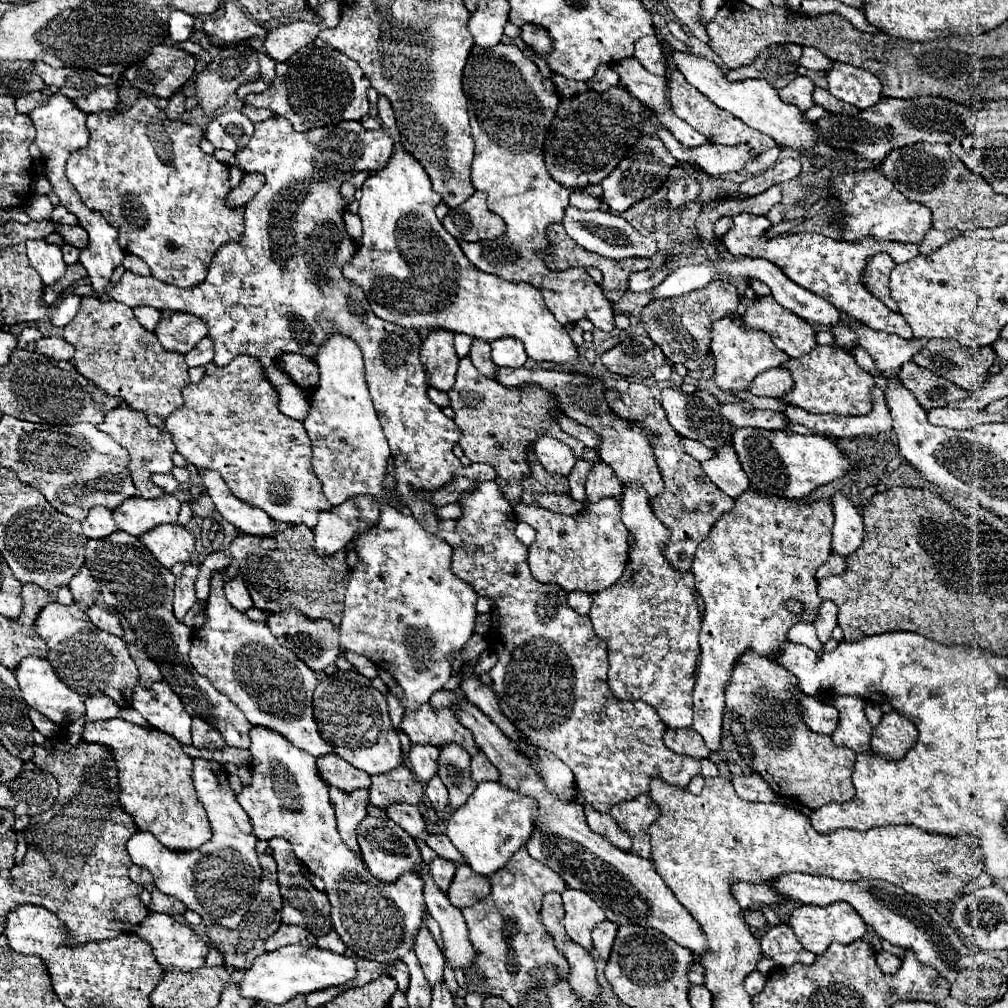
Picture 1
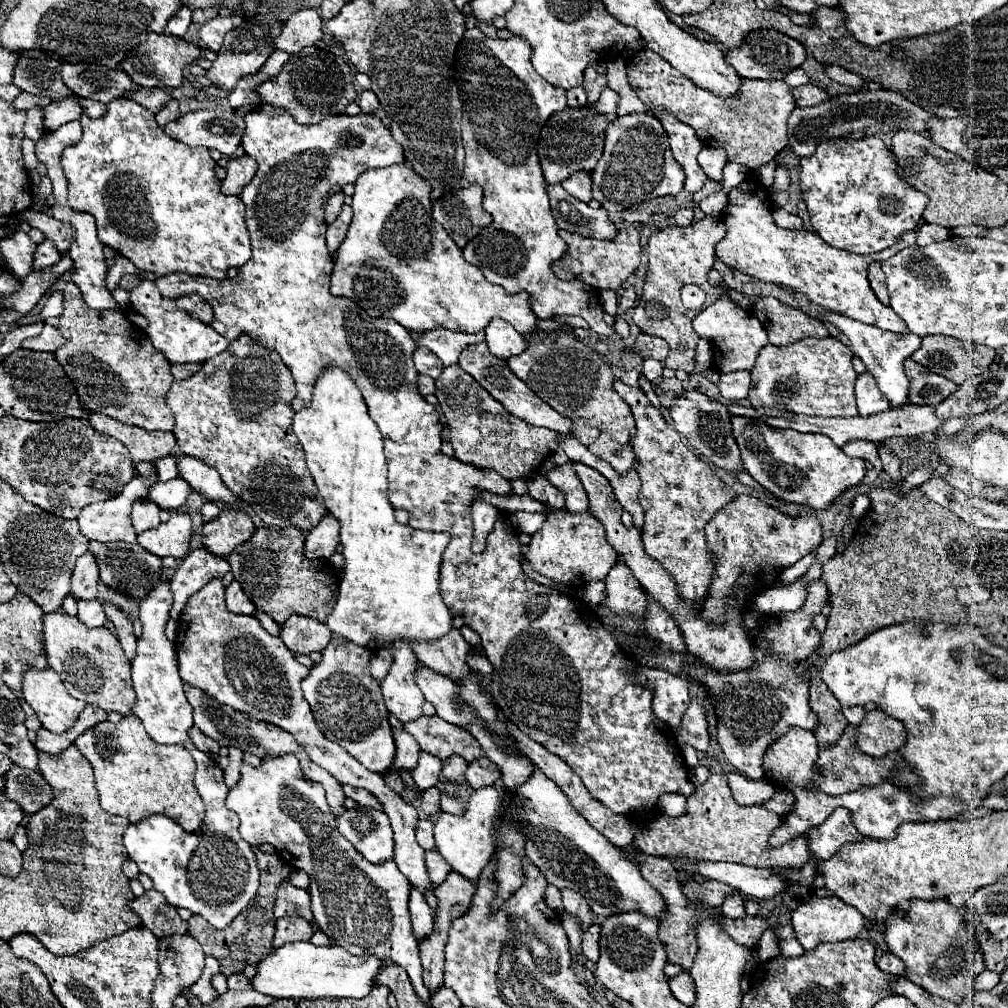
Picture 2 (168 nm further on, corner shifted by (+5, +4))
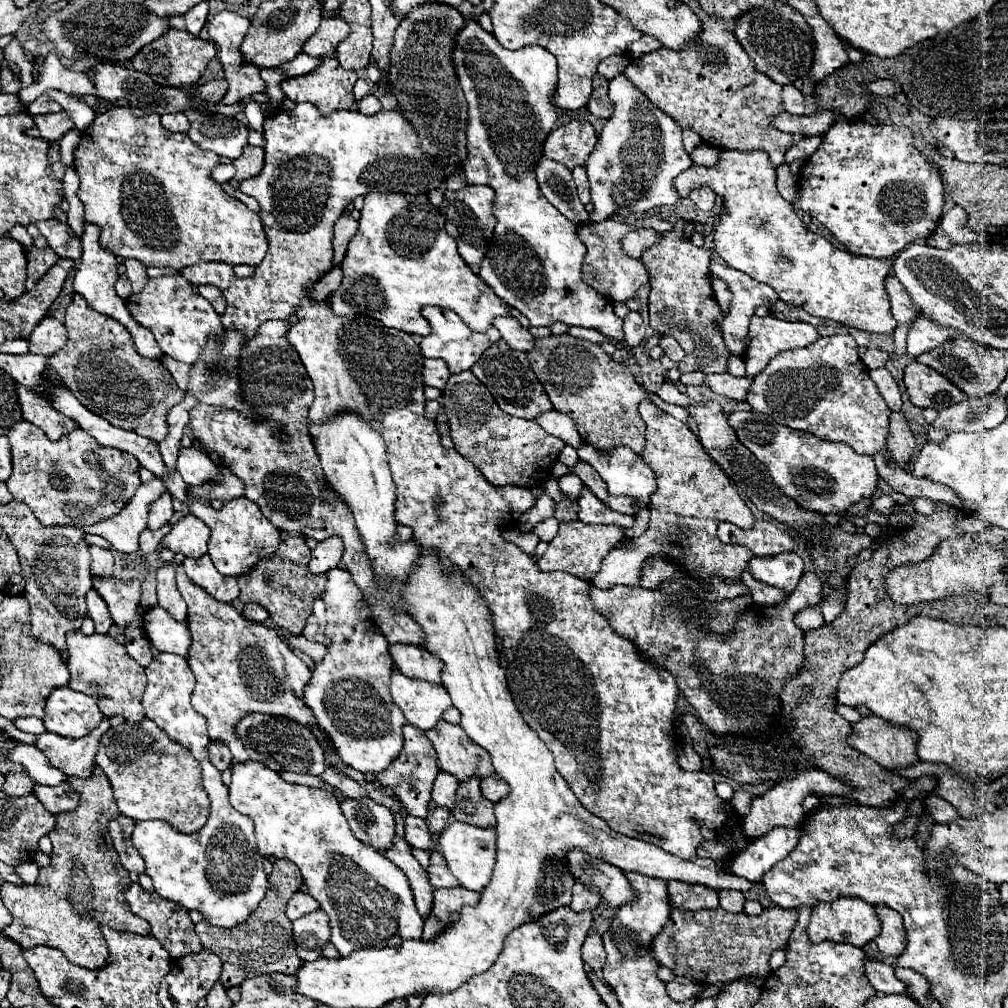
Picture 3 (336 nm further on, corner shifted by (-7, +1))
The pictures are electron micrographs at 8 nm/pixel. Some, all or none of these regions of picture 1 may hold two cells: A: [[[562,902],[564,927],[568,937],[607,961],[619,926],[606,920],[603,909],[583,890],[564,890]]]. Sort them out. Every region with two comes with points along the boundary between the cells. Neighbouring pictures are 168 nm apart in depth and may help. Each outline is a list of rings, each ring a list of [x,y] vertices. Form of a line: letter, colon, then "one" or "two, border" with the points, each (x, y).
A: two, border (605, 918), (591, 931), (591, 945), (594, 951)

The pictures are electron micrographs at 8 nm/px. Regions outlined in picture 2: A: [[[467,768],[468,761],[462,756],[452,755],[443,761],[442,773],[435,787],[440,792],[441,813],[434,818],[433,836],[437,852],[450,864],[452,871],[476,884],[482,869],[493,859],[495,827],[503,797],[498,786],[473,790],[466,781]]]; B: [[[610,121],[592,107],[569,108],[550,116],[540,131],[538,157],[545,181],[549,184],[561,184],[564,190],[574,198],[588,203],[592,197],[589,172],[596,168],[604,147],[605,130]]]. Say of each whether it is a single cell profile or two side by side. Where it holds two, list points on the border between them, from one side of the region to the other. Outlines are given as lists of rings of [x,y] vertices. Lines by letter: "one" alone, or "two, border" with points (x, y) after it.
A: two, border (475, 791), (469, 796), (466, 809), (462, 814), (441, 813)
B: two, border (588, 173), (585, 170), (576, 170), (560, 183)

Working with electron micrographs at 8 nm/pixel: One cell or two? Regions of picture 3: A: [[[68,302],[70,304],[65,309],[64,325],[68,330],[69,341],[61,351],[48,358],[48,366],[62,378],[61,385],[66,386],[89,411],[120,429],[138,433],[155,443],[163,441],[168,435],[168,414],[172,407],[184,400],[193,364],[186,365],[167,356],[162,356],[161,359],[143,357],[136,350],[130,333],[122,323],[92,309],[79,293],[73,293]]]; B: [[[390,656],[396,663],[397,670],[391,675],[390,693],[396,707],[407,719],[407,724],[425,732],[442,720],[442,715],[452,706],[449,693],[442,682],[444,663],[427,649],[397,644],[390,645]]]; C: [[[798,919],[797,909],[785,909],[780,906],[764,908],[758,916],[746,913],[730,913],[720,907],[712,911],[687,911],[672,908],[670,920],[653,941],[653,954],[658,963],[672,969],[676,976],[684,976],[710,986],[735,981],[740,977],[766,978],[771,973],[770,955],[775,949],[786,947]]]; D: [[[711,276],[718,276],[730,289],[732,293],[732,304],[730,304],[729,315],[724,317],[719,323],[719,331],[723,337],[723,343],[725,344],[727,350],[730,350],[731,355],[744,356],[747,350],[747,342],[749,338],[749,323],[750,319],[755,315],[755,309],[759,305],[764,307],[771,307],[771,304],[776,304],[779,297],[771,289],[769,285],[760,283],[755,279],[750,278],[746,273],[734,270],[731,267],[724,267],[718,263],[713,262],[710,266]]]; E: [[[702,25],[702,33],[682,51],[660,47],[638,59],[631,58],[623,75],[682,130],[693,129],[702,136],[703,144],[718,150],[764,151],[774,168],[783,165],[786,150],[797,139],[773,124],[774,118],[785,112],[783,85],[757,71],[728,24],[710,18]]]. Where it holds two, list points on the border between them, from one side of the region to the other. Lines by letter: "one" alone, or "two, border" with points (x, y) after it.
A: two, border (161, 359), (162, 364), (171, 377), (185, 391)
B: two, border (396, 671), (419, 679), (442, 686)
C: one
D: one
E: one

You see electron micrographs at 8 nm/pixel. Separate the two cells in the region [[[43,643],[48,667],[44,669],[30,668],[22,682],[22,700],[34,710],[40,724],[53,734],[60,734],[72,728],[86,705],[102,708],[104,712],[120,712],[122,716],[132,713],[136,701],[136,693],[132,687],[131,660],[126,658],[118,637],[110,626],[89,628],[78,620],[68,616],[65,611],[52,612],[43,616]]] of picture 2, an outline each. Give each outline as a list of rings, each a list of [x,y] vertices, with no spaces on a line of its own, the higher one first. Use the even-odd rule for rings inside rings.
[[[65,611],[52,612],[43,616],[43,643],[48,667],[60,676],[72,697],[107,713],[120,712],[122,716],[132,713],[136,693],[132,687],[131,660],[124,655],[110,626],[89,628]]]
[[[50,667],[30,668],[25,672],[22,682],[22,700],[30,705],[31,710],[34,710],[42,727],[53,734],[60,734],[72,728],[86,708],[83,700],[77,700],[68,693],[60,676]]]

